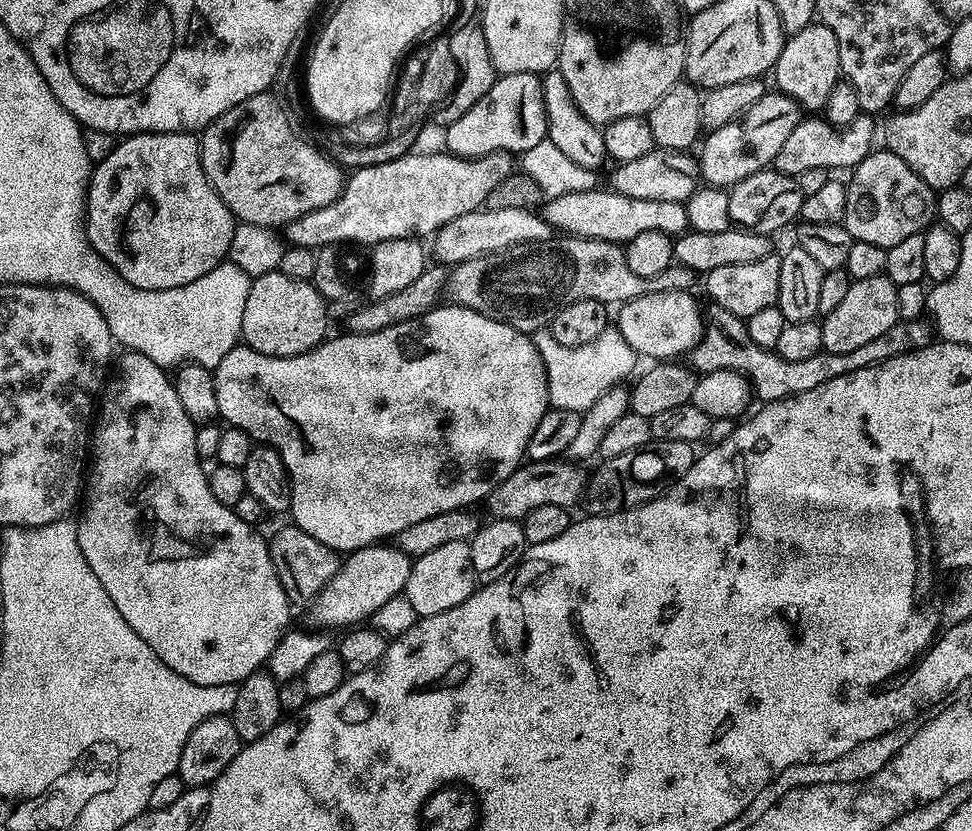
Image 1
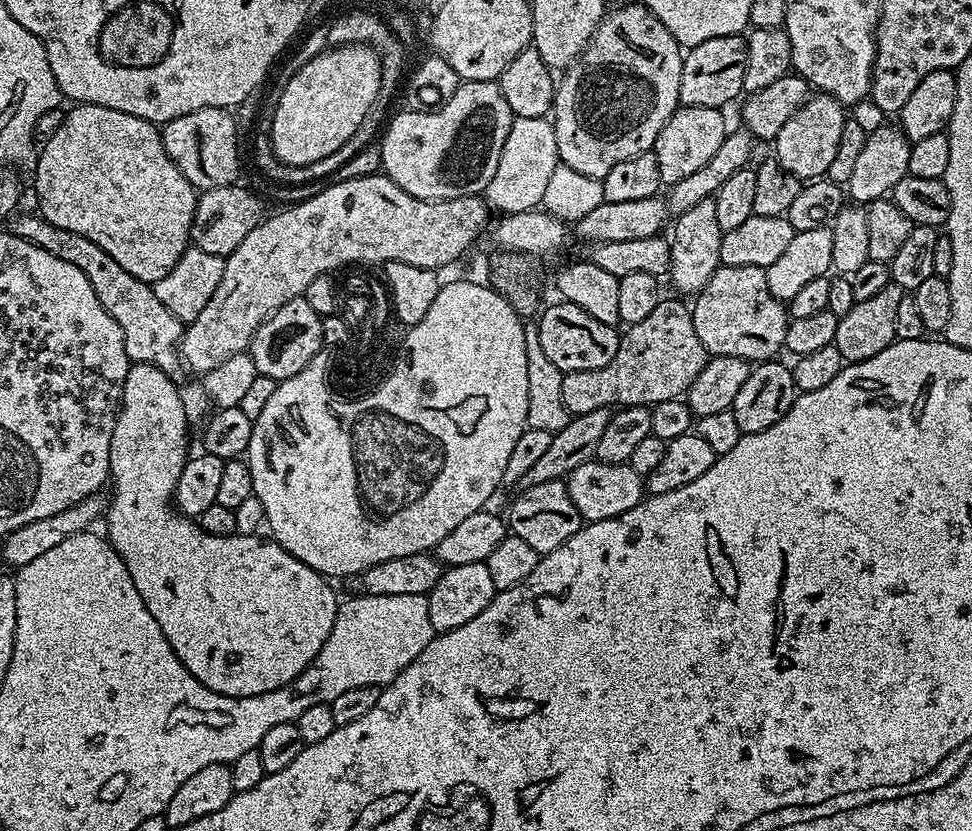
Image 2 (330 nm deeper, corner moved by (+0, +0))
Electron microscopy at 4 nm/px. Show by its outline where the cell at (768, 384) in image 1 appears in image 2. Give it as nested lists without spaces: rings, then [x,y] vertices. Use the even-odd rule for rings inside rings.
[[[661,299],[658,306],[646,319],[637,324],[627,325],[623,329],[618,354],[606,362],[606,366],[598,366],[598,370],[578,370],[565,372],[562,378],[562,402],[566,406],[569,417],[590,414],[590,410],[611,409],[613,406],[651,406],[667,400],[679,400],[687,393],[689,386],[702,374],[706,362],[710,359],[708,351],[702,346],[698,334],[694,331],[691,307],[680,300]]]

